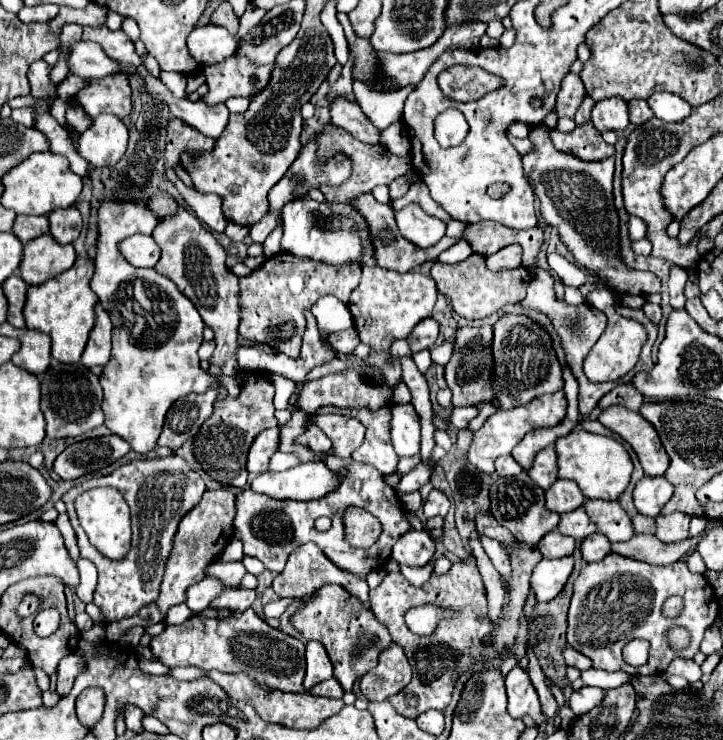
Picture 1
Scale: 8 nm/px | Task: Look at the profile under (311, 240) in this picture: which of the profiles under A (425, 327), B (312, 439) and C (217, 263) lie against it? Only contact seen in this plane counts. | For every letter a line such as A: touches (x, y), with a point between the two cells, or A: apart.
A: apart
B: apart
C: apart

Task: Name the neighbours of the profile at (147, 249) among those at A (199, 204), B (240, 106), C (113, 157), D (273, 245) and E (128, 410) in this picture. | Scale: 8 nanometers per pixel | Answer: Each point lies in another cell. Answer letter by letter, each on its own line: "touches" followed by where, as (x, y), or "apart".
A: apart
B: apart
C: apart
D: apart
E: touches (126, 258)

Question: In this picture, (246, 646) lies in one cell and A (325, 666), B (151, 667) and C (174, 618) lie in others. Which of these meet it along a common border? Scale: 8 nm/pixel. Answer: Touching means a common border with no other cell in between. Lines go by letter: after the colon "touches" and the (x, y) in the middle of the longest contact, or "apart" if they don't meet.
A: touches (305, 667)
B: touches (163, 663)
C: touches (182, 622)

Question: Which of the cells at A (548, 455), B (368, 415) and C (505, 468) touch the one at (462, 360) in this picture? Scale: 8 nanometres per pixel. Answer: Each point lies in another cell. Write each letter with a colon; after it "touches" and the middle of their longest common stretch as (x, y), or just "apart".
A: apart
B: apart
C: apart

